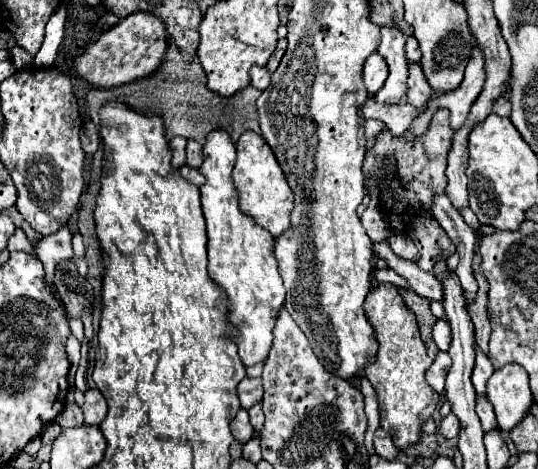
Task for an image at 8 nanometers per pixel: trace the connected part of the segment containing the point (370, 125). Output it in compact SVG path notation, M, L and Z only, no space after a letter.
M366 119L364 121L364 129L366 129L366 151L374 147L378 135L382 131L386 131L386 125L382 121L374 121L374 119Z

